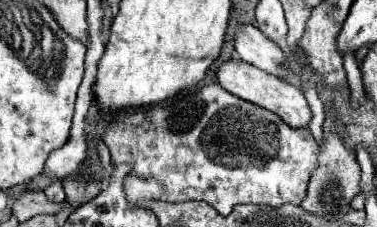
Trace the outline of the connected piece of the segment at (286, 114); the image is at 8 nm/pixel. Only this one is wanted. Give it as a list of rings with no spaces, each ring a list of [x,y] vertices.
[[[229,60],[225,64],[221,64],[221,68],[217,70],[217,78],[219,78],[219,84],[235,94],[237,98],[243,98],[247,102],[253,102],[261,108],[267,108],[271,112],[275,112],[285,124],[289,124],[291,128],[307,128],[313,114],[311,114],[311,108],[303,96],[303,90],[297,86],[297,84],[289,84],[277,76],[269,76],[267,72],[263,70],[257,70],[255,66],[247,64],[247,62],[235,62],[235,60]]]

